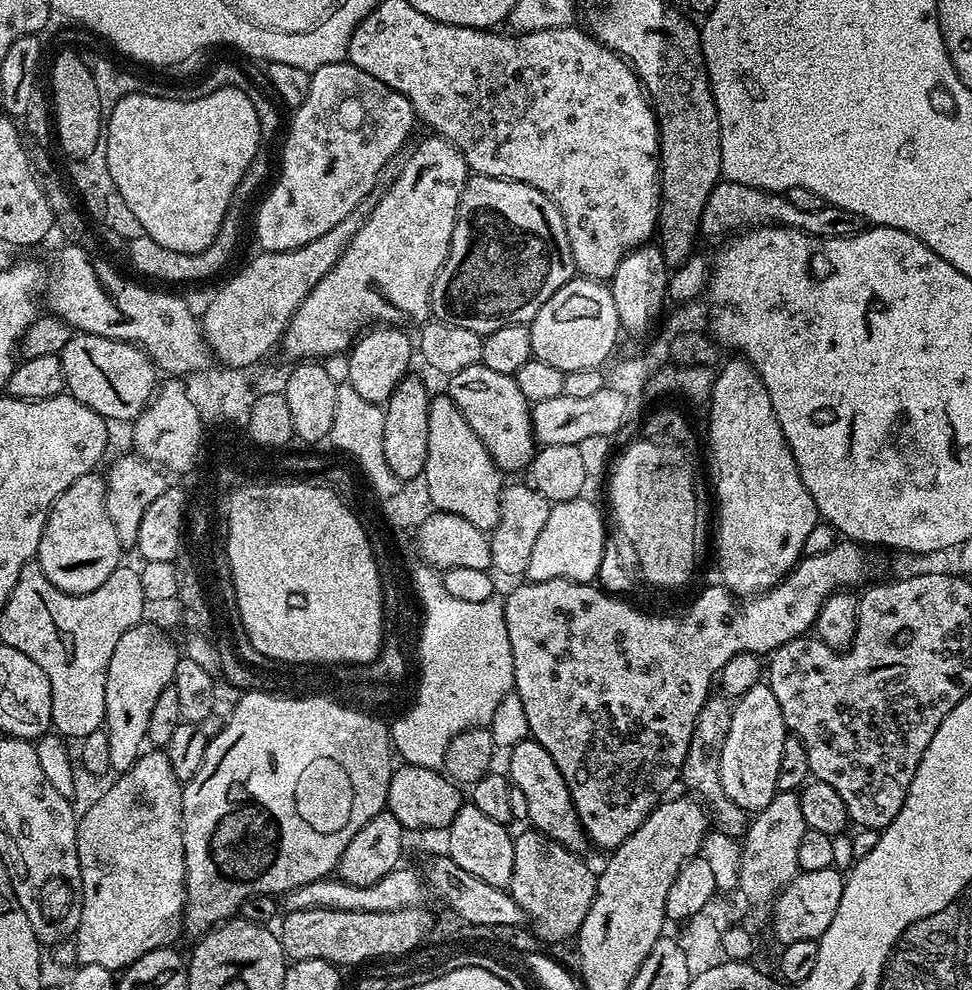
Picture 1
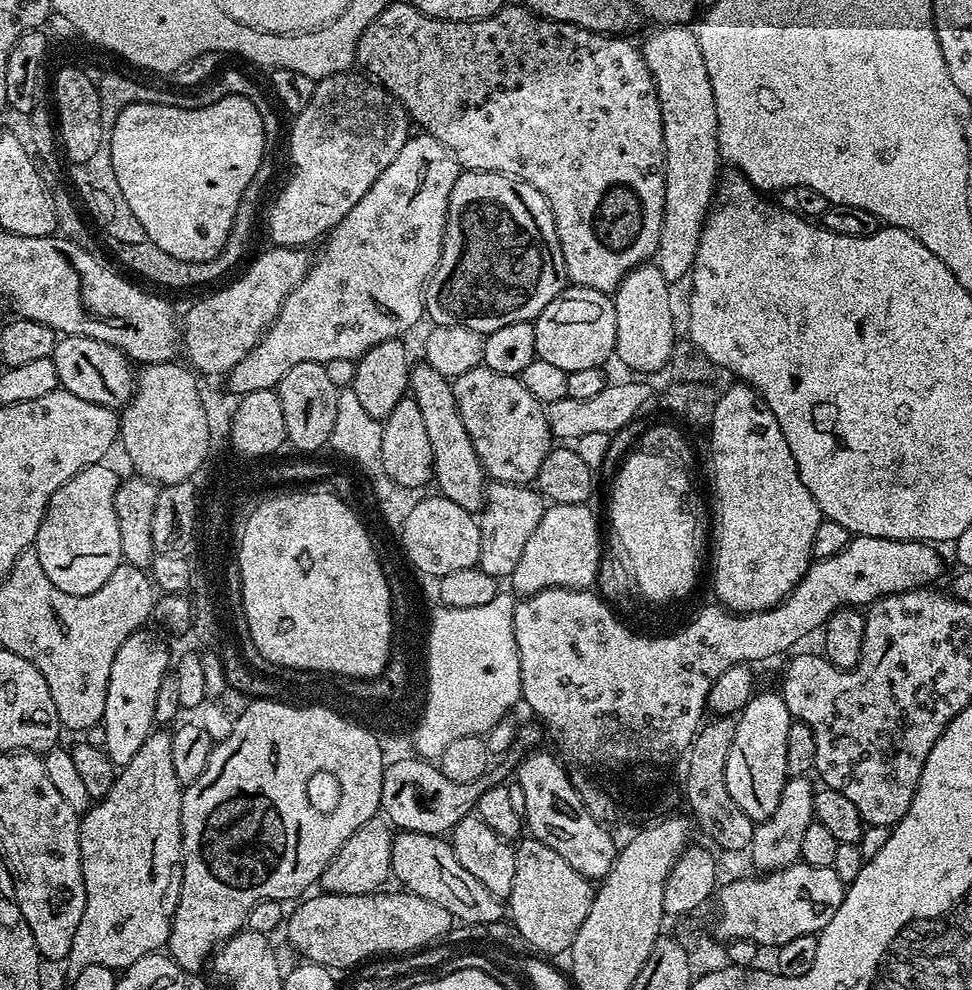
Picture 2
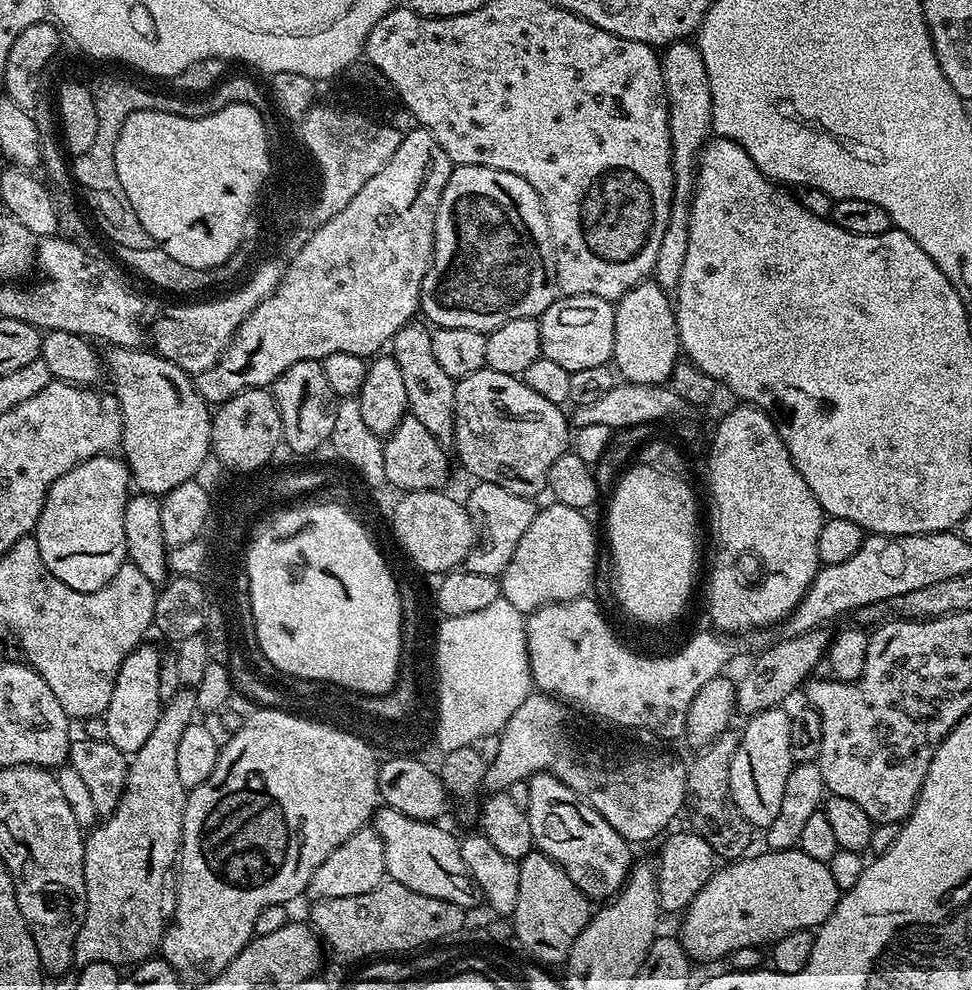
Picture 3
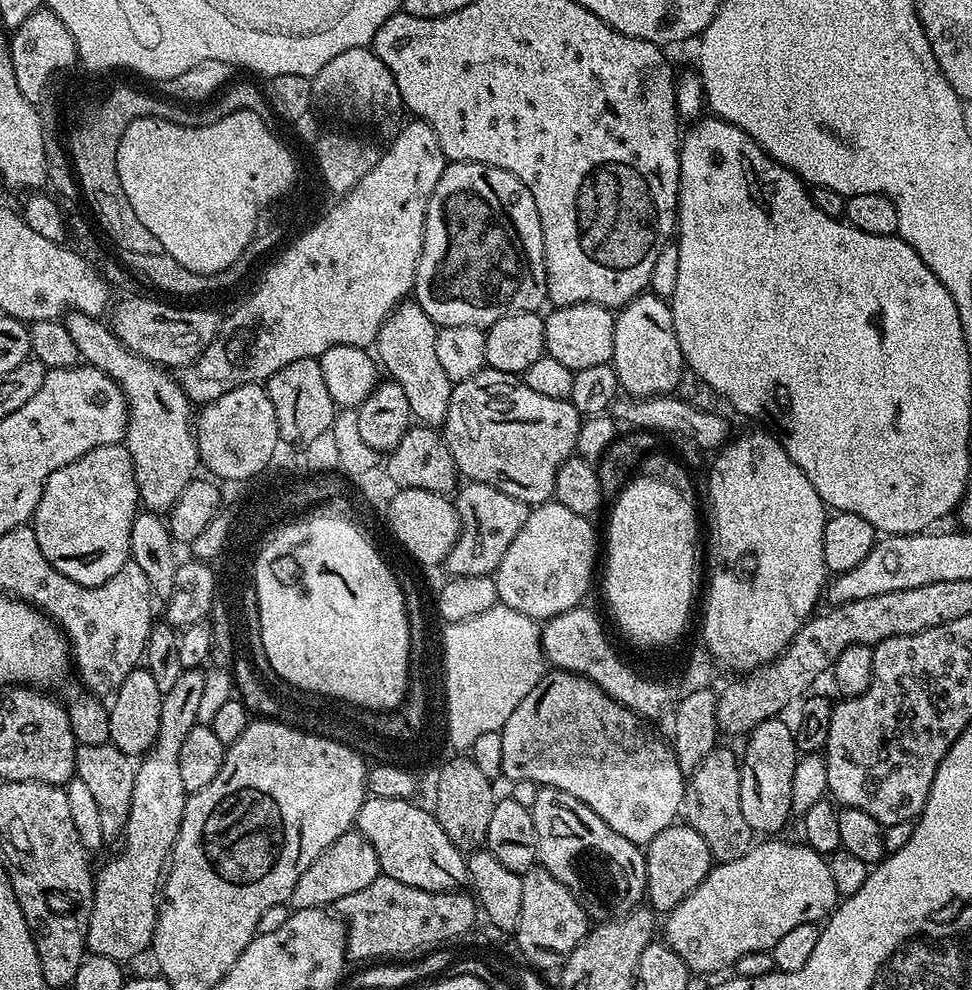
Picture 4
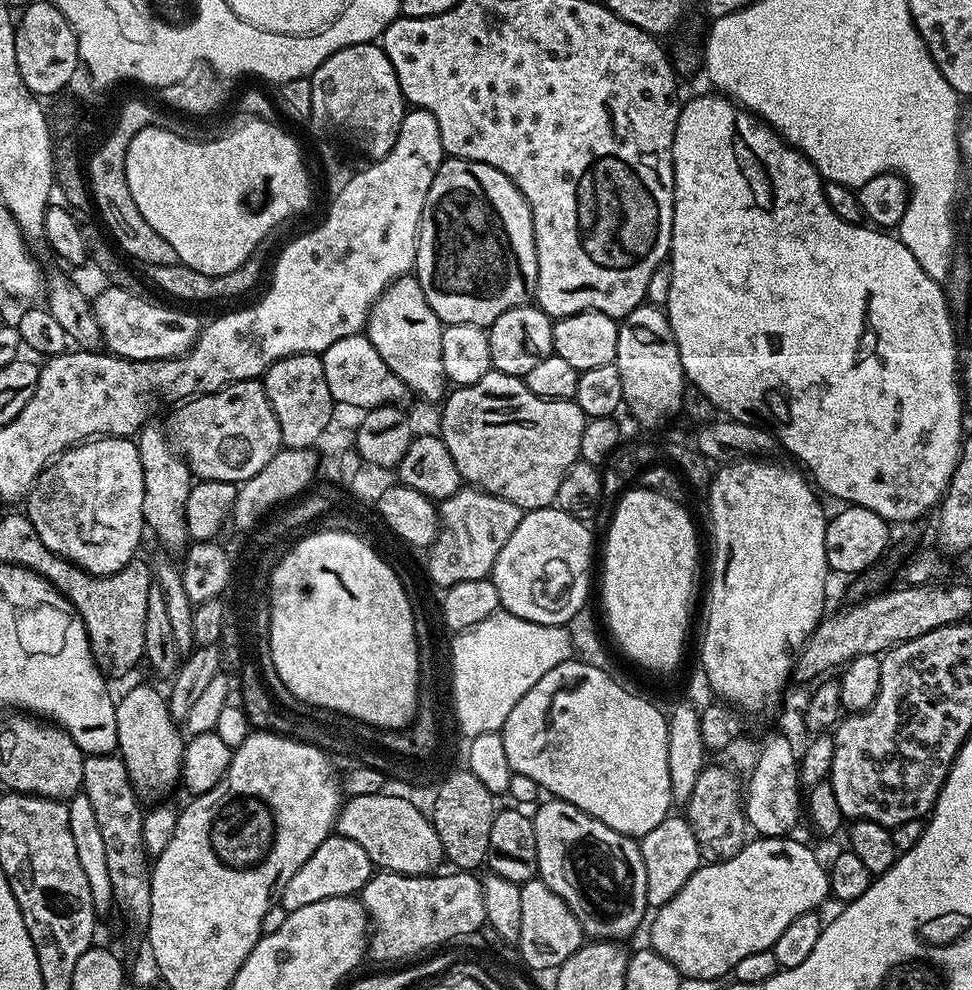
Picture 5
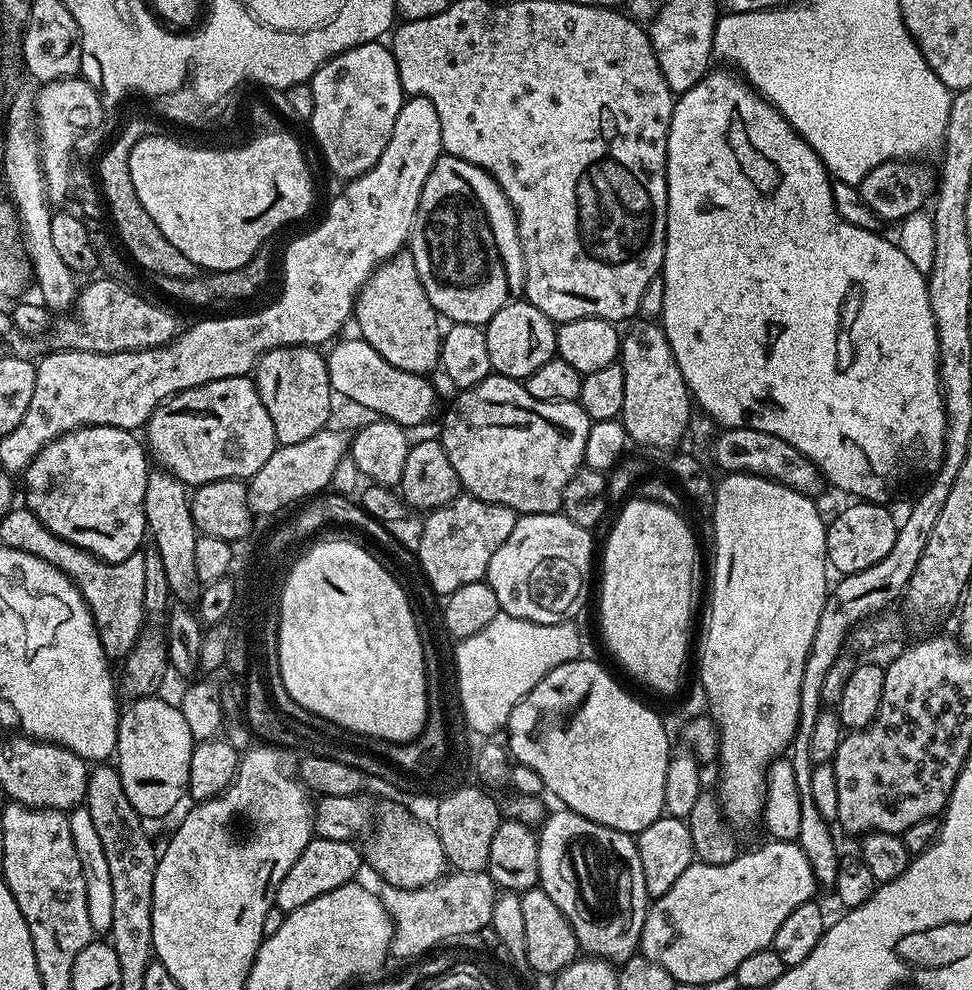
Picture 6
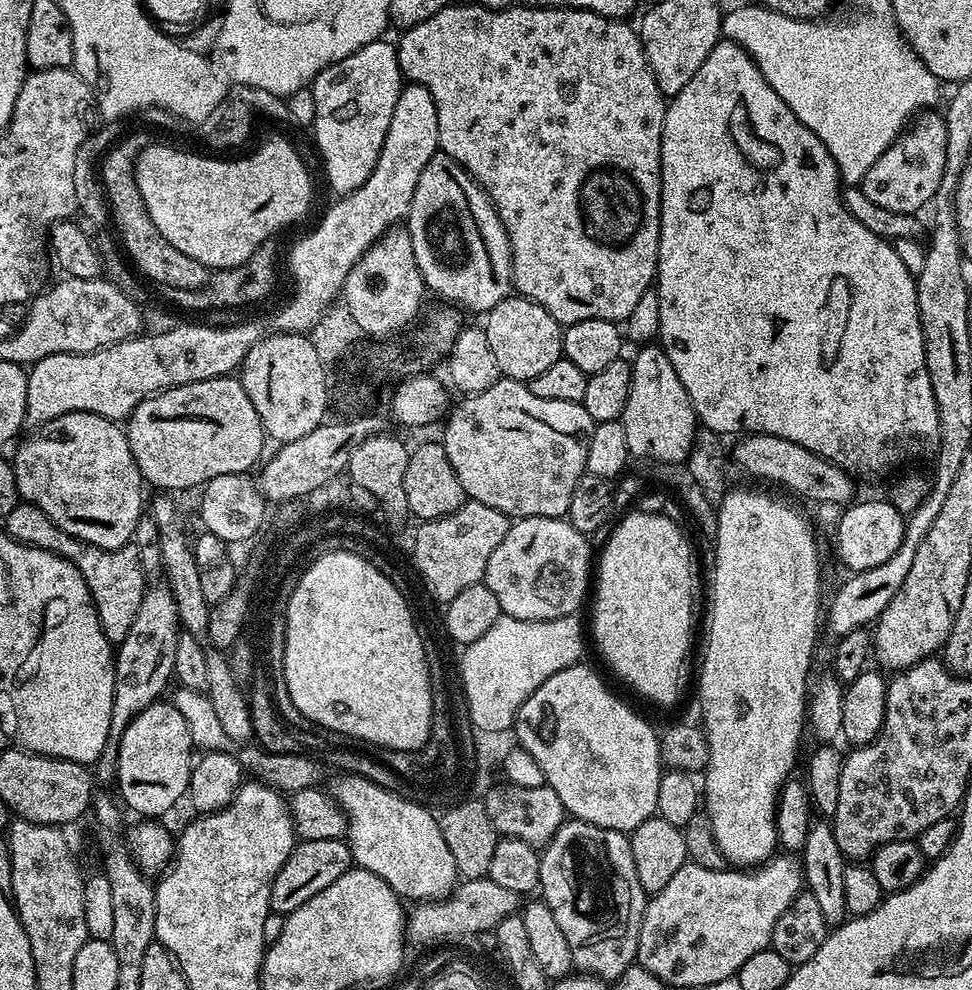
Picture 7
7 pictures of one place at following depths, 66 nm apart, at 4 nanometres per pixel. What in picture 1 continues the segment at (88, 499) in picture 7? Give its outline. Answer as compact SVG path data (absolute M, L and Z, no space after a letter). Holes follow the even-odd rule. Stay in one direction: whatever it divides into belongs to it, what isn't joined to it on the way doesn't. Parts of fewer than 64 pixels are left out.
M95 471L87 472L82 478L78 478L78 482L70 482L70 486L66 486L66 490L58 494L48 512L46 526L42 530L42 538L38 542L38 550L34 557L35 563L39 564L46 578L50 578L54 586L58 586L58 590L72 592L76 596L86 594L90 590L98 590L98 586L102 586L102 582L106 582L106 578L110 578L110 574L114 574L114 570L122 564L118 534L114 534L110 514L106 514L105 477L96 475Z

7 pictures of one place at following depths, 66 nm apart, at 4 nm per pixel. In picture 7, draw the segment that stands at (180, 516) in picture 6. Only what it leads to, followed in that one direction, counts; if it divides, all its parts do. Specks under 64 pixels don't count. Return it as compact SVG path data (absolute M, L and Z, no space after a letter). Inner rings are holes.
M156 494L156 497L154 497L153 500L151 497L150 500L150 515L160 531L159 561L162 565L163 576L165 575L168 578L168 580L166 580L166 586L172 591L172 597L176 603L176 609L178 610L181 629L185 632L192 632L194 634L194 638L204 642L208 639L208 610L210 605L202 595L202 578L200 577L202 568L195 560L193 545L190 543L190 536L188 538L187 534L184 533L184 528L180 525L180 512L176 509L175 502L171 499L175 500L168 494Z

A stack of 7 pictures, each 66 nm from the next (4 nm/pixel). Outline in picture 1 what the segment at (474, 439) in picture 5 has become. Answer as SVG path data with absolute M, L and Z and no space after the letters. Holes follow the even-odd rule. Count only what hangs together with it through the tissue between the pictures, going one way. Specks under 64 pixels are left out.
M485 364L466 366L466 370L458 370L447 377L446 395L456 403L462 418L482 438L482 446L494 458L501 473L523 473L527 469L532 456L536 453L538 441L532 435L532 410L526 398L522 398L522 390L518 390L515 376L498 374L498 370L490 370Z

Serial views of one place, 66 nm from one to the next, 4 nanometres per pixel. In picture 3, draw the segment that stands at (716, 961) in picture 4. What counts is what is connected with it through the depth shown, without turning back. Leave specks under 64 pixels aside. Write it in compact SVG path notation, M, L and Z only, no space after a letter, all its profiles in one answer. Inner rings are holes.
M799 847L764 850L761 856L749 854L717 867L710 882L698 890L698 898L694 898L694 902L690 902L690 906L684 909L684 921L680 924L678 939L693 961L720 960L723 956L725 959L731 957L734 950L742 950L742 946L771 946L791 932L819 928L824 919L836 909L841 895L827 864L810 858L810 854L800 851Z

